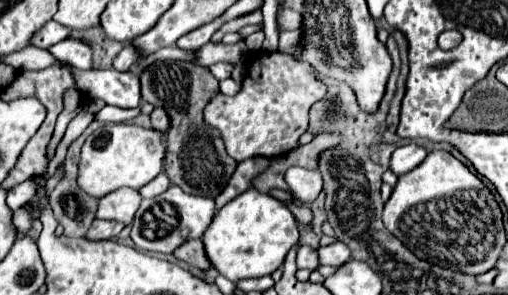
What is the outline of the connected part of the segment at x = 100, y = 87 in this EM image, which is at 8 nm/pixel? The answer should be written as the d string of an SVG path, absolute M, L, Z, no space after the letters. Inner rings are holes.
M73 67L73 73L77 85L89 99L103 99L107 105L115 105L121 109L133 109L141 105L139 75L133 71L81 71Z

